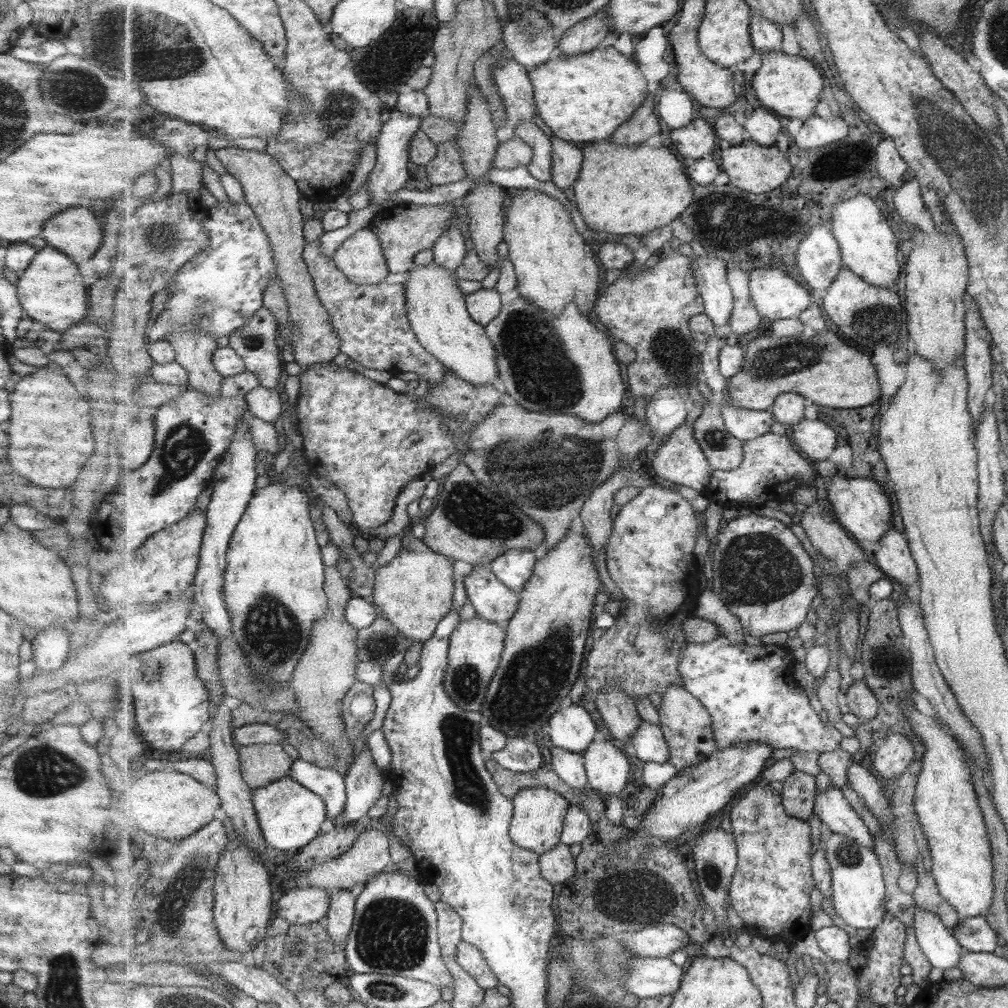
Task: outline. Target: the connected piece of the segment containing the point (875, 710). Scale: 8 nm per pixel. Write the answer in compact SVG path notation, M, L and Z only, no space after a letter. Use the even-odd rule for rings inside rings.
M864 678L853 680L846 690L844 701L850 712L864 722L879 714L880 702Z

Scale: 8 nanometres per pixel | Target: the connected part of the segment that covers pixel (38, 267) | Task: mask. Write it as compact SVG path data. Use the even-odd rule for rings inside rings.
M45 246L35 253L25 270L17 276L16 295L24 315L43 324L49 330L63 334L67 328L85 316L87 284L83 286L83 282L87 280L79 276L76 263L62 252Z

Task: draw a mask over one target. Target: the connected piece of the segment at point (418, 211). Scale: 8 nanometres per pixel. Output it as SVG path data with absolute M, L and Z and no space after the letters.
M454 202L447 205L395 206L386 207L378 213L369 227L381 239L390 272L409 273L415 268L415 256L423 250L432 249L435 242L441 238L441 234L445 234L451 228L451 224L455 224L459 210L453 205Z

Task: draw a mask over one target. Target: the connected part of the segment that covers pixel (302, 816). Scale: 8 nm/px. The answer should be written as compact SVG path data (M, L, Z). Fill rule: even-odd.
M291 776L254 789L254 805L266 843L272 853L288 850L298 852L328 827L326 799Z

